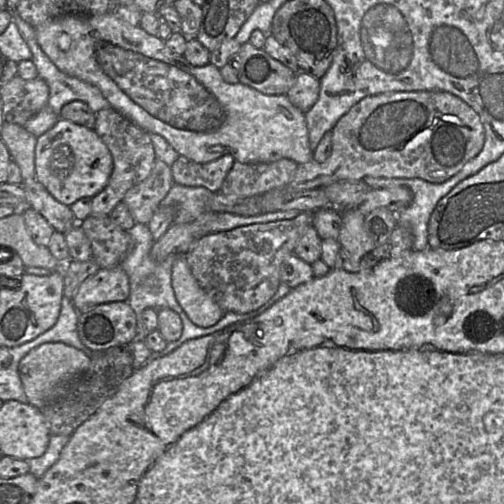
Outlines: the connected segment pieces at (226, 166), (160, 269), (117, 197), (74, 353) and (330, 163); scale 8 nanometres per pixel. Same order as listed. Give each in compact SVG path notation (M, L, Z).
M225 154L206 163L197 163L179 155L170 166L172 179L176 184L190 187L202 186L216 193L220 190L234 161L231 154Z
M135 223L132 228L128 230L131 239L131 246L128 253L125 255L124 259L120 263L120 267L125 271L129 278L130 294L127 302L133 309L136 321L137 321L137 340L145 341L145 328L143 326L142 312L145 308L152 307L155 309L169 308L175 311L181 318L182 321L182 334L181 336L172 342L168 342L166 347L158 352L151 352L149 356L149 361L154 360L158 357L162 357L174 349L179 347L182 343L189 339L198 338L204 335L214 333L221 330L233 323L238 321L253 318L259 315L259 308L247 313L238 313L238 315L229 315L225 312L220 320L212 326L209 327L199 327L195 325L186 315L180 304L177 302L172 287L172 266L177 254L172 253L165 260L161 262L155 262L151 256L150 251L155 240L153 239L148 225Z
M112 107L95 113L94 130L108 147L113 158L113 170L105 188L91 199L90 215L108 216L114 207L123 200L126 192L143 181L150 173L156 159L149 133L134 124Z
M47 342L30 350L19 362L18 372L28 403L43 408L55 400L66 383L90 365L90 357L83 351L63 342Z
M445 91L386 92L366 96L354 104L331 131L330 156L322 163L311 159L298 164L295 175L286 184L290 190L301 192L341 180L363 180L366 176L421 178L432 183L442 183L459 172L481 151L485 138L479 115L462 99Z

